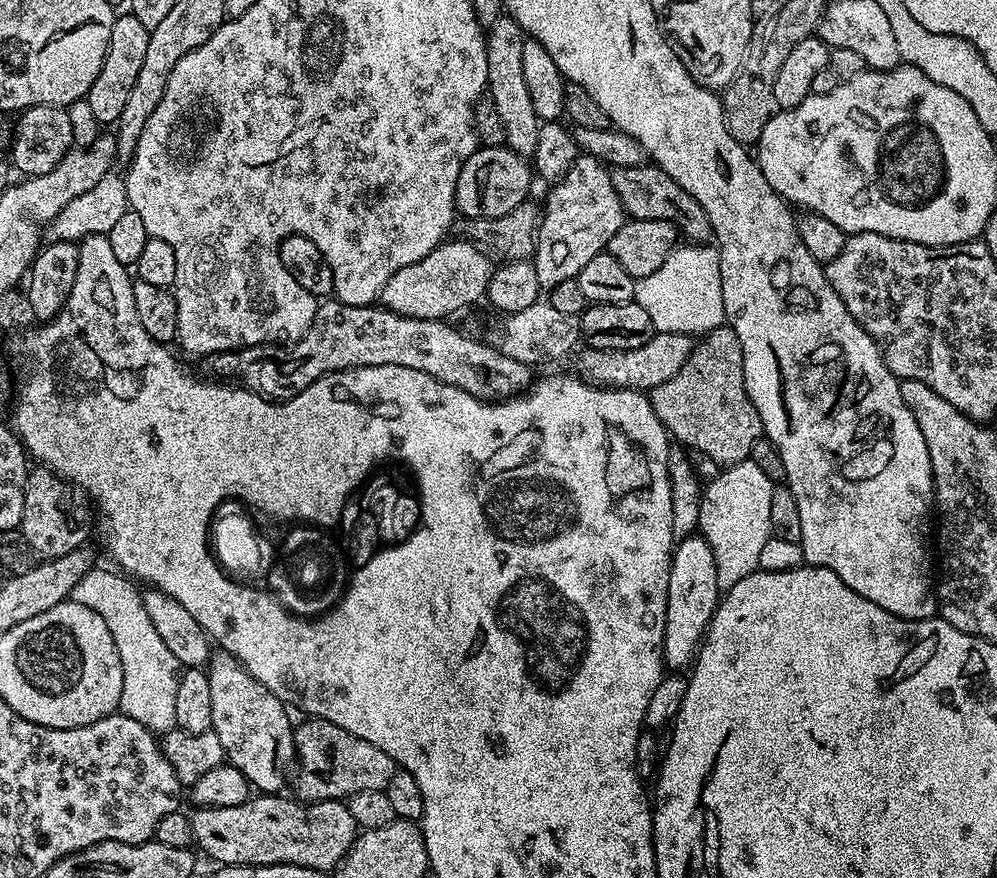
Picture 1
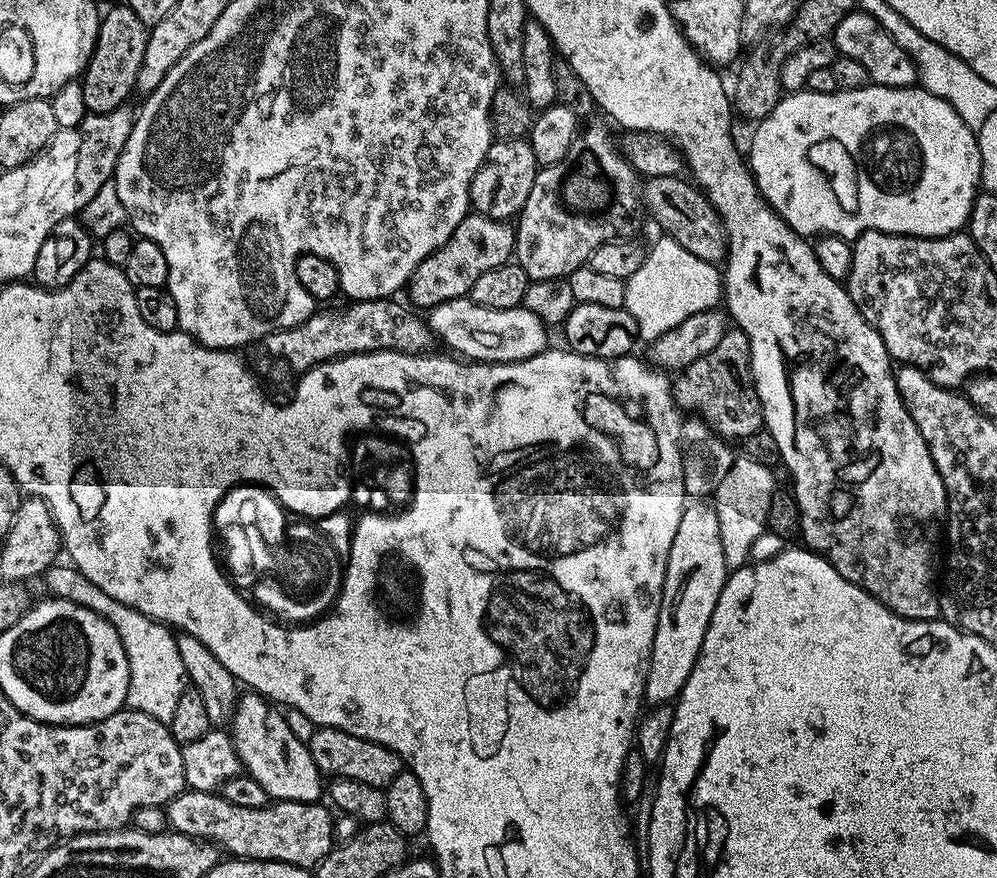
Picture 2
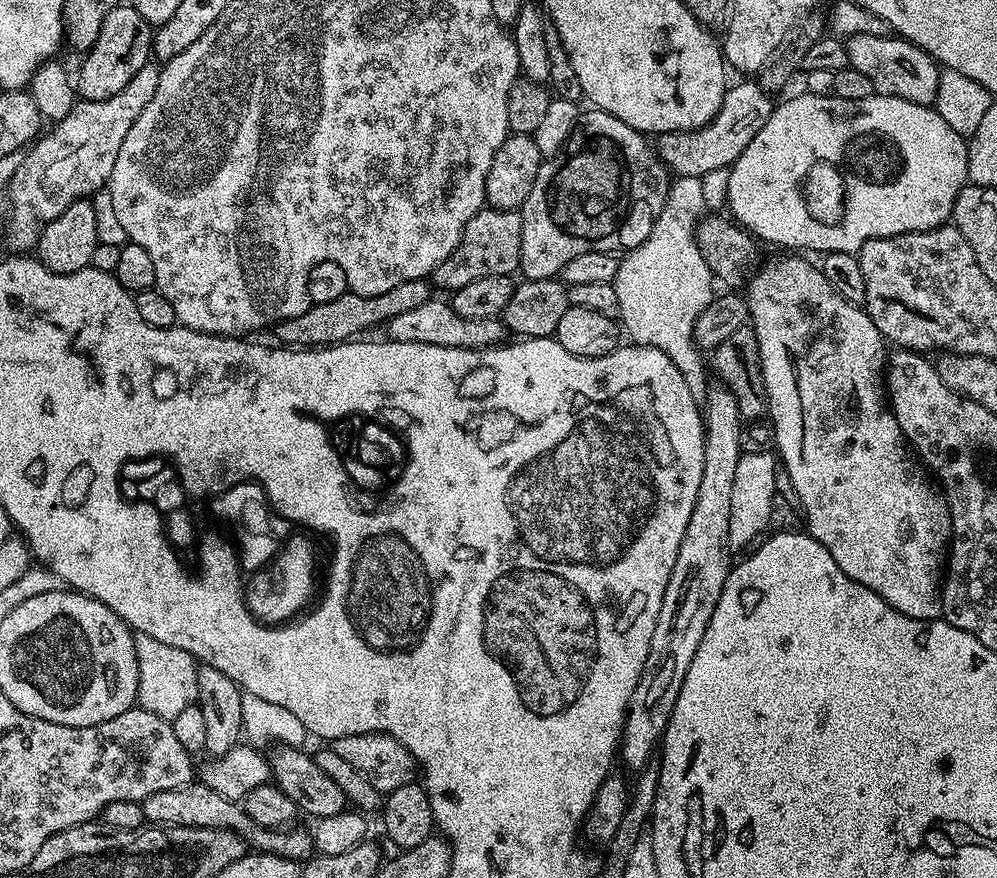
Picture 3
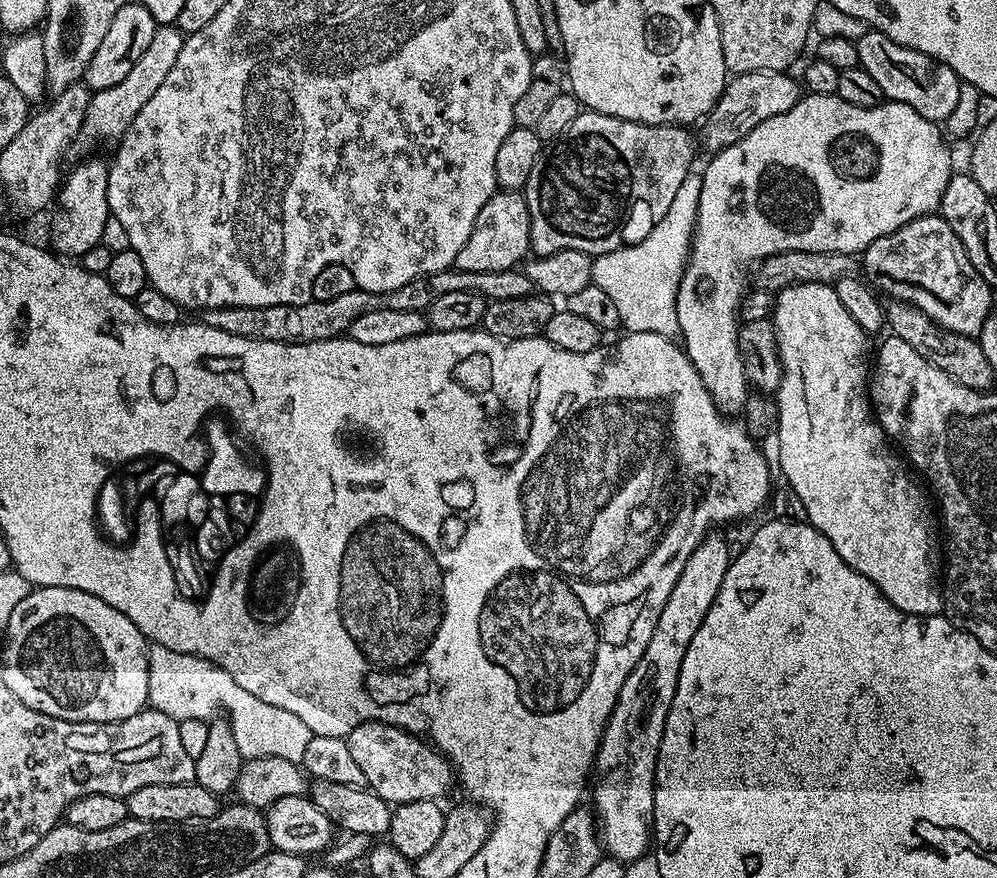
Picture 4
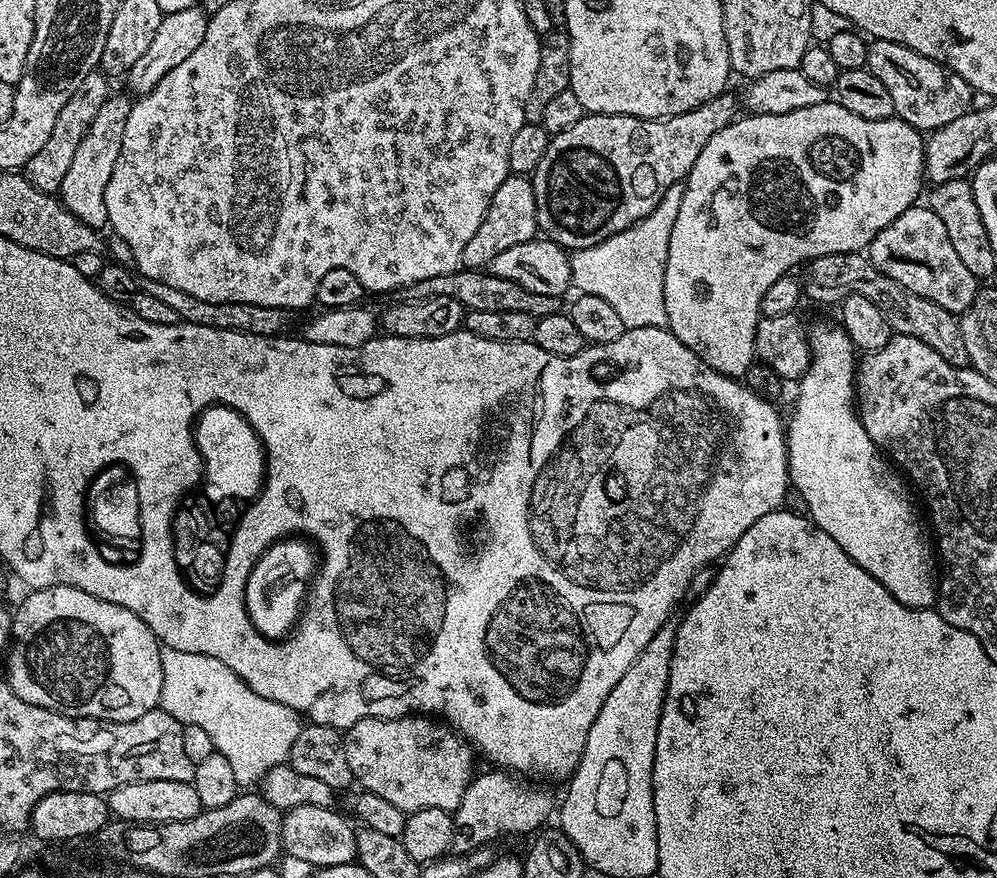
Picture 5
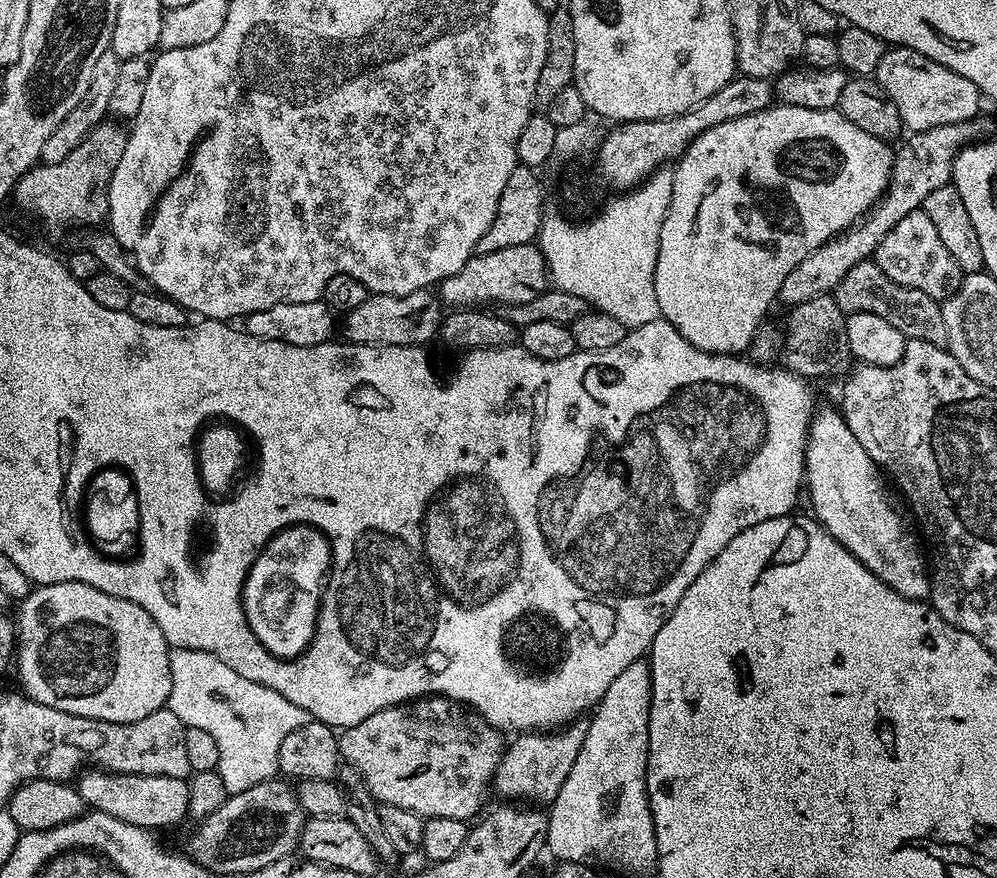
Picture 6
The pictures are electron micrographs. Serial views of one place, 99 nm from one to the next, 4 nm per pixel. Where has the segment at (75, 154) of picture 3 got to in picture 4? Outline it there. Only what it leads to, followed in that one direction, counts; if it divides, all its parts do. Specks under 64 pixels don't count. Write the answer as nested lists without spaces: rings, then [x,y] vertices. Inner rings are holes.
[[[175,26],[157,27],[154,42],[146,46],[146,51],[142,53],[142,58],[138,58],[138,62],[134,62],[130,74],[126,74],[126,78],[122,78],[118,86],[110,86],[110,90],[92,92],[92,101],[86,110],[82,129],[83,139],[96,140],[101,136],[104,140],[119,141],[134,122],[134,118],[138,118],[138,110],[142,110],[142,106],[146,106],[146,102],[154,98],[158,86],[166,82],[166,74],[170,74],[174,62],[178,62],[178,54],[182,54],[185,39],[185,33]]]

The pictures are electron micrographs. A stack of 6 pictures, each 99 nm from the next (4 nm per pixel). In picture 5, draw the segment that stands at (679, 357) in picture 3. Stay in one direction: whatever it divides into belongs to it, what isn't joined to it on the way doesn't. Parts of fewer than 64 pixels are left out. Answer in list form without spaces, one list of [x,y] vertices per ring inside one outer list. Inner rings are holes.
[[[680,184],[670,186],[666,194],[654,206],[654,210],[639,224],[631,224],[626,230],[606,238],[606,242],[598,242],[589,248],[577,248],[572,257],[572,288],[580,294],[594,294],[610,302],[615,312],[622,317],[625,329],[629,328],[663,328],[667,325],[666,302],[664,301],[664,271],[666,258],[670,250],[670,230],[674,230],[674,218],[678,218],[678,210],[682,206],[683,187]]]

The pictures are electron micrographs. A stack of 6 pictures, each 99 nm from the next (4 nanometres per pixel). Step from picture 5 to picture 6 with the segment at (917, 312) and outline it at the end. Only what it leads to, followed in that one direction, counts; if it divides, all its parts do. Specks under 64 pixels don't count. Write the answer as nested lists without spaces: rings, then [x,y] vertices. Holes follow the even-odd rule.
[[[869,258],[858,262],[830,292],[838,302],[838,306],[847,314],[849,312],[866,312],[878,314],[878,318],[886,318],[890,326],[902,330],[908,340],[925,340],[931,344],[947,345],[946,324],[942,322],[941,301],[930,294],[922,294],[922,290],[914,290],[910,286],[902,286],[894,282],[876,265],[875,259]]]

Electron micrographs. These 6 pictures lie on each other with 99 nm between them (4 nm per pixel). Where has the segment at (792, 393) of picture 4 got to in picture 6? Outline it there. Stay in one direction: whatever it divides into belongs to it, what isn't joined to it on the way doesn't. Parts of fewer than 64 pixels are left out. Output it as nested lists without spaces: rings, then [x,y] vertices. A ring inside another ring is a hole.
[[[835,407],[832,408],[824,408],[821,412],[819,409],[813,415],[811,424],[808,425],[808,443],[804,446],[804,474],[806,496],[812,499],[813,510],[811,511],[815,519],[820,521],[820,525],[837,542],[846,546],[846,550],[850,550],[850,554],[854,554],[854,558],[858,558],[858,562],[866,566],[866,570],[882,578],[882,582],[886,582],[890,590],[902,594],[907,600],[927,601],[932,591],[932,582],[929,569],[926,567],[926,556],[922,551],[921,541],[915,531],[914,533],[904,532],[904,516],[900,513],[899,506],[892,501],[893,489],[885,473],[880,465],[870,458],[870,454],[862,450],[862,442],[858,442],[858,438],[850,434],[843,412]]]

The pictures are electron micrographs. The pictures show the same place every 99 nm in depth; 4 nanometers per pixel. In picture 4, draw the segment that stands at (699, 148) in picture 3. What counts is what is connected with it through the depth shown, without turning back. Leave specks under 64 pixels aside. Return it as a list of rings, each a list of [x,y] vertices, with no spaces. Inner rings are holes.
[[[787,71],[783,72],[742,72],[733,75],[725,83],[724,93],[718,98],[711,112],[704,117],[704,144],[709,153],[715,154],[728,148],[734,142],[746,138],[754,126],[766,122],[766,118],[774,118],[777,114],[786,114],[790,106],[800,101],[802,84]]]

